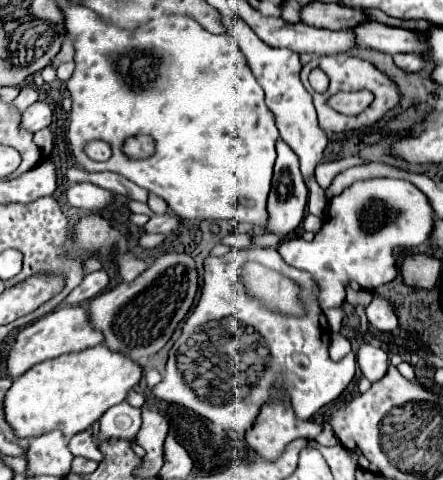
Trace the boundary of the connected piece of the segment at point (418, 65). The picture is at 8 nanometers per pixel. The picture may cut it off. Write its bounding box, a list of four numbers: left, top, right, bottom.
[394,54,426,72]

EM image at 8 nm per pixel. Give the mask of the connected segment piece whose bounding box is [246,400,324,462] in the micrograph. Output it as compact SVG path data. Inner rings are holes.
M276 400L264 406L256 426L246 434L246 442L258 456L274 462L294 438L316 438L322 430L322 424L296 422L290 406L282 406Z

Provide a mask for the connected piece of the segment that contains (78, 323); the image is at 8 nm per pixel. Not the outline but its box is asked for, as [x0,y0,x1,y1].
[8,306,104,378]

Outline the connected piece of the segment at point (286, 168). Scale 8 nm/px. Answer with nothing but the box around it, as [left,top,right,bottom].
[266,140,308,236]

